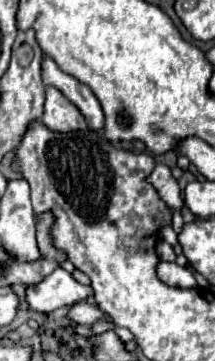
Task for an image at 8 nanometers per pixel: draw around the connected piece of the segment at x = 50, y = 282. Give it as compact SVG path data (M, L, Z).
M56 268L48 278L40 284L32 284L26 288L26 300L34 312L54 312L62 306L74 306L76 302L92 296L90 286L82 286L74 280L70 272L64 268Z

